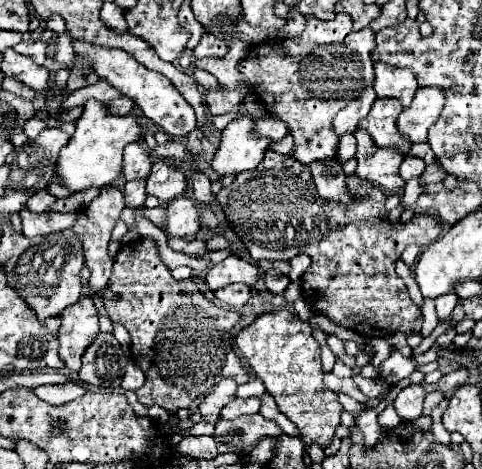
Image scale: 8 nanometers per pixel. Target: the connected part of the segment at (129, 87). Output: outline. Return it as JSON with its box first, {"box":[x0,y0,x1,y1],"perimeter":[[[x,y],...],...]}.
{"box":[71,38,195,136],"perimeter":[[[71,38],[73,42],[73,50],[77,54],[77,58],[83,58],[99,78],[107,80],[111,86],[115,86],[123,96],[131,98],[147,118],[155,120],[169,136],[187,136],[191,130],[195,130],[195,112],[189,106],[189,102],[177,92],[175,86],[171,86],[171,82],[167,82],[167,78],[159,72],[147,70],[145,66],[139,66],[139,62],[135,62],[135,58],[131,58],[131,54],[127,54],[125,50],[119,48],[103,48],[103,46],[95,46],[77,38]]]}

